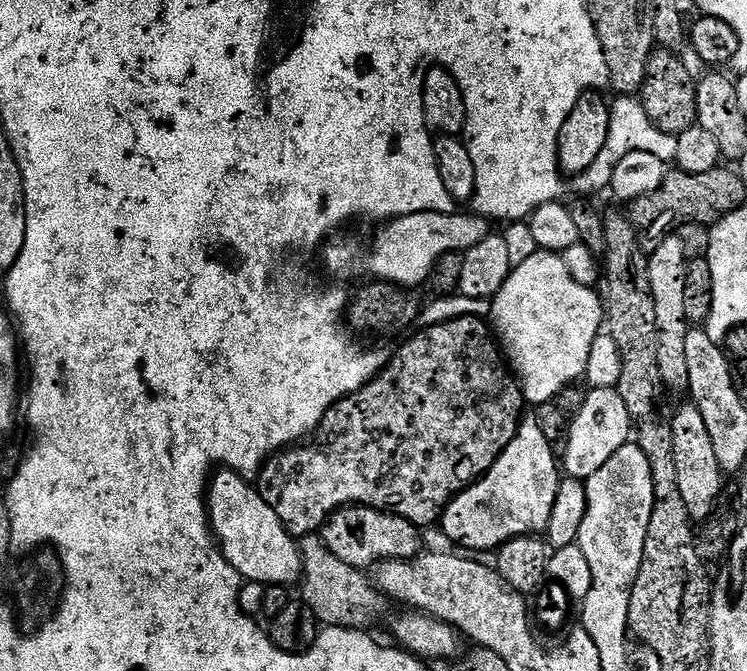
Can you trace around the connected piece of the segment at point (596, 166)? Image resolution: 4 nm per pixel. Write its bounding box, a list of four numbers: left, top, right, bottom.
[565,94,677,198]

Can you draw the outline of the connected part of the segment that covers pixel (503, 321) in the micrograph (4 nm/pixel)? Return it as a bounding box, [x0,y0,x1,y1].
[490,250,605,406]

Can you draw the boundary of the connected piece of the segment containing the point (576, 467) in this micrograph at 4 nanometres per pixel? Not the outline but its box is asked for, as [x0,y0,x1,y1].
[562,388,633,474]

